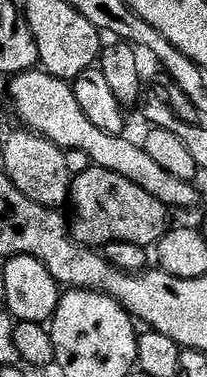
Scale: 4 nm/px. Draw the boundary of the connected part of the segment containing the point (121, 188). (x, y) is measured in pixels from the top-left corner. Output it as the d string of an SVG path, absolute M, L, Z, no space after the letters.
M87 167L77 174L70 189L70 201L74 205L72 232L87 247L105 247L113 241L154 247L172 228L171 210L156 195L150 195L144 187L132 183L132 179L124 179L124 175L107 169Z

